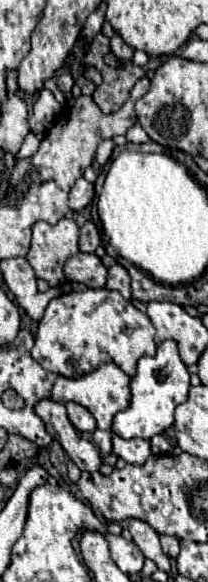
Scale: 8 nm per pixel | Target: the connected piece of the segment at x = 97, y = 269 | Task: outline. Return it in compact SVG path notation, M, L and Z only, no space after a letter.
M78 253L64 263L64 275L68 281L84 283L86 287L104 287L106 267L94 253Z

